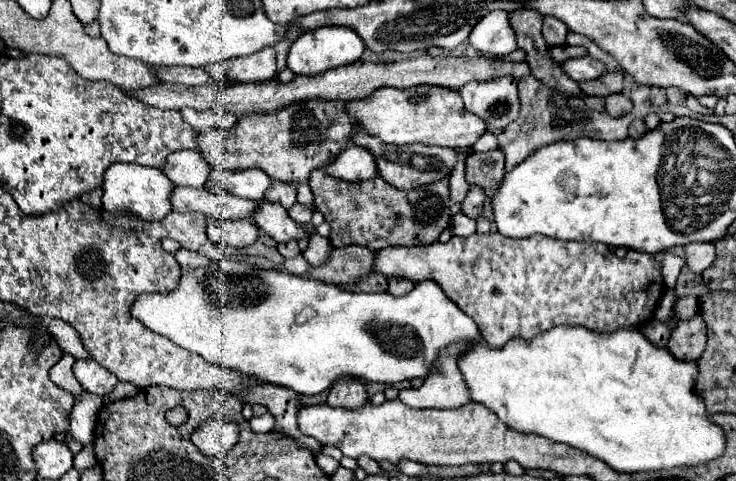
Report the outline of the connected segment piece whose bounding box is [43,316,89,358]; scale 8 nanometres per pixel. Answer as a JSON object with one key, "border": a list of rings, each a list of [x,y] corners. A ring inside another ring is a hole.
{"border":[[[43,316],[43,326],[55,336],[55,340],[57,340],[59,346],[61,346],[61,350],[73,354],[75,358],[87,358],[87,356],[89,356],[89,354],[85,352],[83,344],[81,344],[77,332],[75,332],[67,322],[57,320],[57,318],[45,318],[45,316]]]}

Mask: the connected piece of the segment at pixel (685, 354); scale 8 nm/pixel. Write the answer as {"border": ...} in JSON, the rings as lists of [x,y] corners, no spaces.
{"border":[[[695,314],[693,318],[681,320],[675,326],[667,342],[667,348],[679,360],[699,360],[705,350],[705,342],[707,342],[705,320],[699,314]]]}

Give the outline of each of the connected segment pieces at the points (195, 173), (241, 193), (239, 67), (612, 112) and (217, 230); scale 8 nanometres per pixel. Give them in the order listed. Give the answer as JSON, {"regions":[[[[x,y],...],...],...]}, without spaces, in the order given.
{"regions":[[[[181,150],[169,156],[163,172],[175,182],[175,186],[203,188],[209,180],[211,166],[197,150]]],[[[213,170],[211,180],[219,190],[255,202],[261,202],[265,198],[265,192],[273,186],[269,176],[265,176],[265,172],[261,170],[249,170],[249,172]]],[[[265,48],[253,56],[209,64],[205,70],[219,86],[225,86],[229,80],[237,82],[269,80],[275,76],[275,50]]],[[[613,94],[613,96],[609,96],[607,102],[605,102],[605,112],[607,112],[609,116],[613,116],[613,118],[621,118],[621,116],[629,114],[631,108],[633,108],[631,100],[629,100],[627,96],[623,96],[623,94]]],[[[207,218],[207,236],[211,242],[227,244],[237,250],[251,246],[257,240],[259,228],[251,220],[213,220]]]]}

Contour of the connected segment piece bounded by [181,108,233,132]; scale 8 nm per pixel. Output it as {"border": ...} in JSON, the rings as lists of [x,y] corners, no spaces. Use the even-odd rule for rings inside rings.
{"border":[[[185,108],[185,110],[181,110],[181,114],[183,114],[185,122],[189,122],[191,128],[197,132],[207,132],[211,128],[225,128],[225,130],[233,128],[233,126],[213,126],[213,112],[195,112],[191,108]]]}

